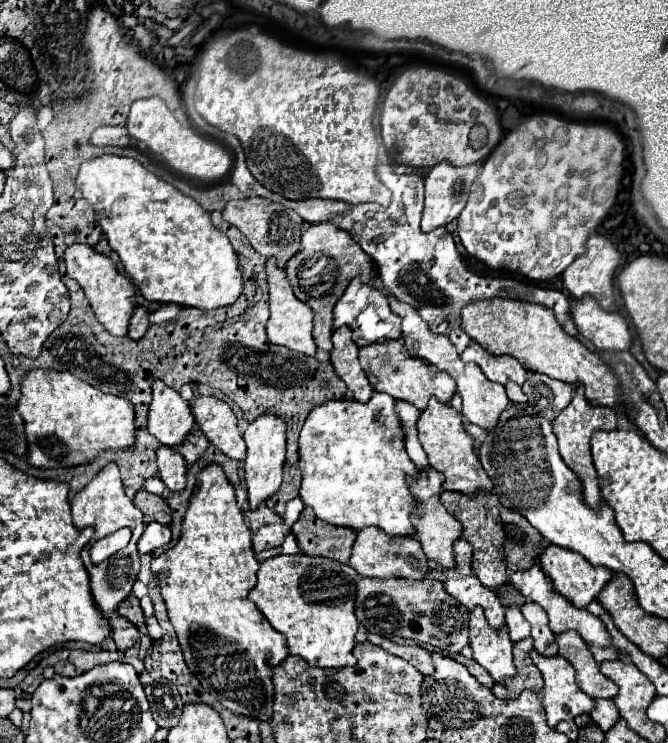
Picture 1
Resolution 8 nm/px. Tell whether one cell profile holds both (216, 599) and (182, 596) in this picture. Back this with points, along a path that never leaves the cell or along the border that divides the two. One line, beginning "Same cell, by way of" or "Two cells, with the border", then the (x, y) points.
Same cell, by way of (199, 598)

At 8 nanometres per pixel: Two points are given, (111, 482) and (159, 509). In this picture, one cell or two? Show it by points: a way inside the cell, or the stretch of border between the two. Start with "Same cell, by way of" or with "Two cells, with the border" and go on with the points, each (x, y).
Two cells, with the border (133, 501), (135, 503), (135, 506), (139, 508), (139, 510), (141, 510), (141, 512), (143, 513), (143, 520), (146, 525)

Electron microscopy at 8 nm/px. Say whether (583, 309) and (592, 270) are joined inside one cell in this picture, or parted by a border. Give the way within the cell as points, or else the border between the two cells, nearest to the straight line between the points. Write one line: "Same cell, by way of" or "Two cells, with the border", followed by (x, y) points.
Two cells, with the border (572, 298), (580, 300), (584, 297), (591, 297), (595, 298), (595, 300), (601, 305), (601, 308), (604, 308), (605, 310), (620, 310)

